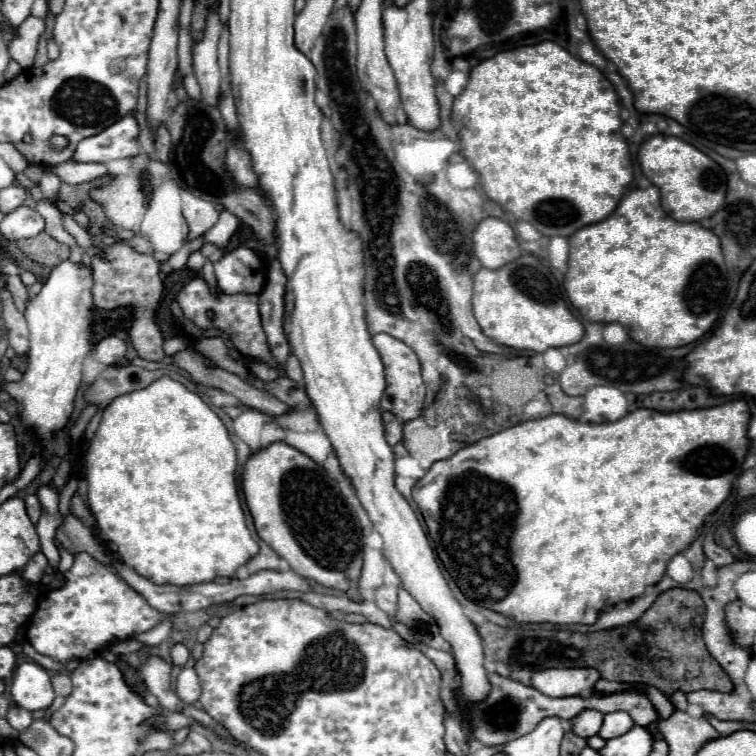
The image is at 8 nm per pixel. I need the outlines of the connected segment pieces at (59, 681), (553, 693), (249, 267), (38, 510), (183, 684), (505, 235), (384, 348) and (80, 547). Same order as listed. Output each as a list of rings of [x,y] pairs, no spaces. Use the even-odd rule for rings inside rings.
[[[56,673],[56,675],[52,677],[52,685],[54,685],[54,691],[56,691],[56,699],[54,699],[54,703],[48,707],[50,713],[56,711],[56,709],[66,701],[66,697],[70,695],[70,691],[72,691],[70,675],[68,675],[68,673]]]
[[[592,667],[546,669],[534,673],[532,685],[548,697],[572,697],[572,695],[592,693],[598,679],[600,673],[598,669]]]
[[[250,247],[228,251],[214,263],[214,273],[224,293],[260,293],[266,279],[264,261]]]
[[[30,495],[30,497],[26,497],[24,501],[26,501],[28,517],[30,517],[30,521],[36,525],[36,523],[38,523],[38,519],[40,519],[40,515],[42,515],[42,505],[40,505],[40,501],[38,501],[38,497],[36,497],[36,495]]]
[[[184,667],[176,679],[176,693],[184,703],[196,703],[200,699],[200,681],[194,667]]]
[[[496,217],[478,223],[472,233],[472,251],[486,269],[500,269],[506,261],[522,255],[512,227]]]
[[[386,333],[374,335],[372,341],[382,357],[384,371],[386,371],[386,391],[380,401],[380,409],[398,415],[402,421],[416,419],[422,413],[424,399],[426,399],[426,387],[422,381],[422,367],[418,355],[404,341],[398,341],[396,337],[390,337]]]
[[[68,515],[66,521],[62,523],[62,527],[58,529],[58,541],[62,543],[62,547],[66,551],[70,551],[72,555],[86,551],[88,555],[92,555],[98,563],[102,565],[110,565],[108,555],[104,553],[104,549],[96,543],[92,529],[88,525],[84,525],[76,515]]]

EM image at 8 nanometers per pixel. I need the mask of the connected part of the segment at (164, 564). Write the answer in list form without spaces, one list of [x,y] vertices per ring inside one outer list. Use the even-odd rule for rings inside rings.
[[[160,377],[158,381],[154,381],[152,385],[148,385],[146,389],[116,397],[102,415],[100,427],[88,447],[86,453],[86,481],[88,481],[88,493],[90,493],[90,511],[96,517],[96,523],[102,531],[102,535],[112,541],[116,545],[116,551],[122,559],[124,565],[128,565],[130,569],[134,569],[138,575],[146,577],[148,581],[154,581],[156,585],[196,585],[196,583],[210,583],[216,577],[234,577],[236,569],[244,563],[248,563],[252,557],[258,555],[258,543],[252,539],[248,527],[246,527],[246,519],[244,519],[244,511],[238,499],[238,487],[236,487],[236,451],[234,451],[234,443],[230,441],[230,435],[224,427],[224,423],[220,421],[220,417],[192,391],[188,391],[182,383],[170,379],[170,377]]]

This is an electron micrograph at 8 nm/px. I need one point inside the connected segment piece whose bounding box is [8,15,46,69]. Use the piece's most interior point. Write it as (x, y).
(23, 48)

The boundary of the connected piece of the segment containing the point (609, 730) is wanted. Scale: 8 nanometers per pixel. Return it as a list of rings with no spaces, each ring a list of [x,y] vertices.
[[[614,711],[614,713],[608,713],[604,715],[604,725],[600,729],[600,737],[602,739],[612,739],[612,737],[620,737],[624,735],[630,727],[634,725],[632,717],[626,713],[626,711]]]

